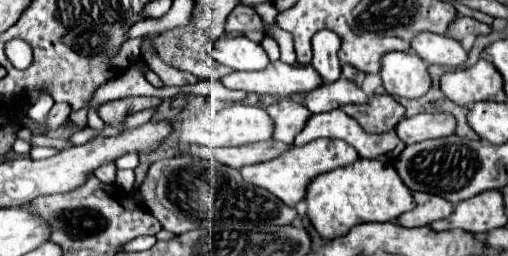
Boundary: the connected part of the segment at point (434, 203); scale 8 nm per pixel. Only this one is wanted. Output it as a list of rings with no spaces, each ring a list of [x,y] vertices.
[[[414,192],[414,200],[416,200],[416,208],[398,216],[398,224],[406,228],[426,226],[434,220],[450,216],[450,212],[454,210],[454,206],[448,200],[442,200],[440,196],[430,196],[426,192]]]

